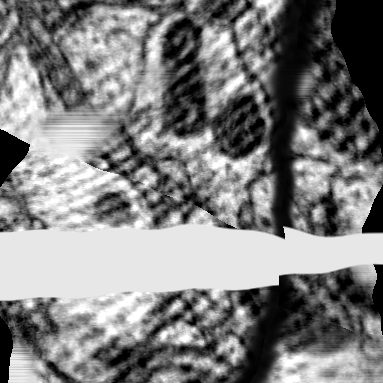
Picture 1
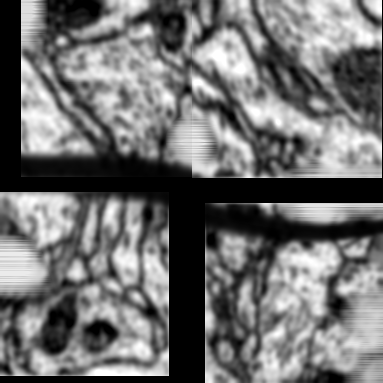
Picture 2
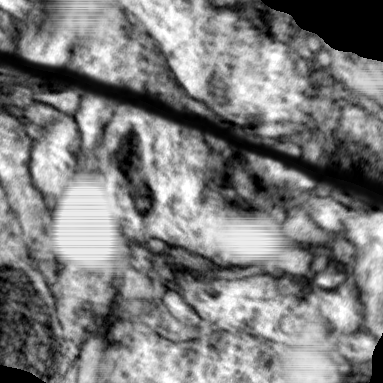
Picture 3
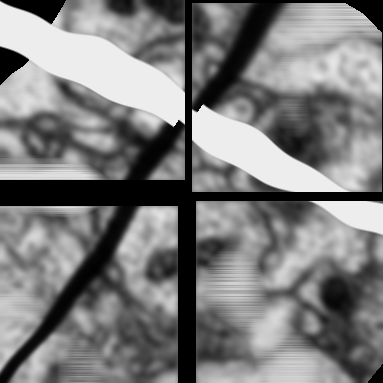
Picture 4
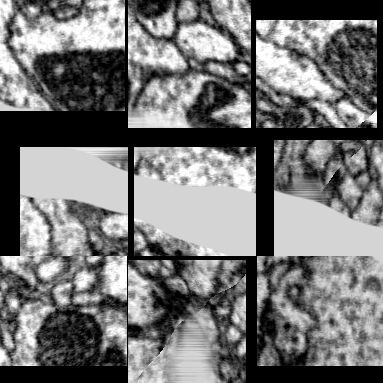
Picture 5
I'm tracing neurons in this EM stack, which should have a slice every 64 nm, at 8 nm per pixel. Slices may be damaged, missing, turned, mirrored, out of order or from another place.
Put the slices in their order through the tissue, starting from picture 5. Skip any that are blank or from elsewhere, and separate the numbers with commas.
5, 4, 3, 2, 1

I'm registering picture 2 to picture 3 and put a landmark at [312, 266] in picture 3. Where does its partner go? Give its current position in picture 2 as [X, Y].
[246, 326]

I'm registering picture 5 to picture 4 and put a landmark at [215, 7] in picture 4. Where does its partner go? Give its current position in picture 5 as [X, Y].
[29, 327]

